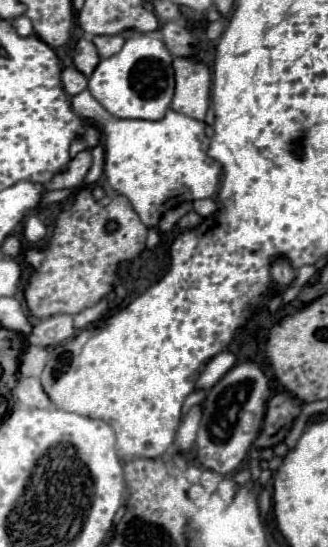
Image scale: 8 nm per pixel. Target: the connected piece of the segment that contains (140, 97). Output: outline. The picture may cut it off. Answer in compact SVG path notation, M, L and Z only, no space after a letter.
M150 34L132 36L124 48L112 58L102 60L88 80L92 96L116 118L162 120L174 96L174 68L172 54L166 50L164 40Z

